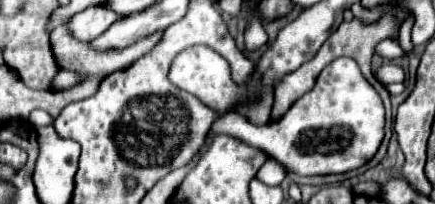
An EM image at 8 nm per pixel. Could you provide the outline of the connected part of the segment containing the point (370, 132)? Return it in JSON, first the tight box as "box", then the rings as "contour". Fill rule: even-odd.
{"box":[209,57,383,175],"contour":[[[340,57],[325,67],[315,83],[315,89],[307,95],[303,95],[295,105],[279,119],[269,123],[267,127],[255,127],[245,117],[237,113],[227,113],[221,119],[217,119],[209,131],[209,135],[229,135],[235,137],[255,149],[261,149],[267,157],[283,163],[287,167],[287,173],[297,175],[331,175],[331,173],[347,173],[351,169],[357,169],[365,165],[379,149],[383,139],[383,103],[377,95],[377,91],[365,81],[361,75],[357,63],[348,57]]]}

